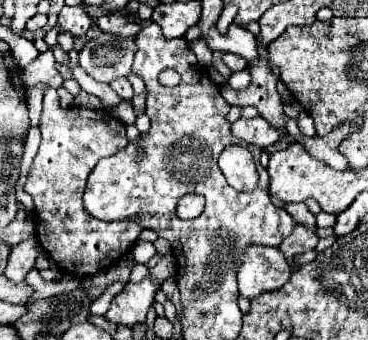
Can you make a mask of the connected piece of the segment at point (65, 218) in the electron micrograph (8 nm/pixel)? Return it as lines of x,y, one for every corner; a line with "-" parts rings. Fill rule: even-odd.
46,88
46,92
44,92
44,110
40,116
40,126
42,126
42,130
40,130
42,144
38,148
38,154
30,166
30,172
28,172
26,184
24,184
24,192
28,192
36,204
34,222
36,222
36,234
38,234
40,246
70,276
76,276
76,278
92,276
92,274
108,268
114,260
118,260
126,252
130,252
132,246
138,242
140,232
144,230
142,222
138,222
134,218
122,220
122,222
96,220
88,214
88,210
84,208
84,202
82,202
86,180
88,180
90,172
94,170
94,166
98,164
98,160
112,156
126,148
126,144
128,144
126,126
120,120
112,118
112,114
106,110
88,110
88,108
62,110
58,104
56,88

